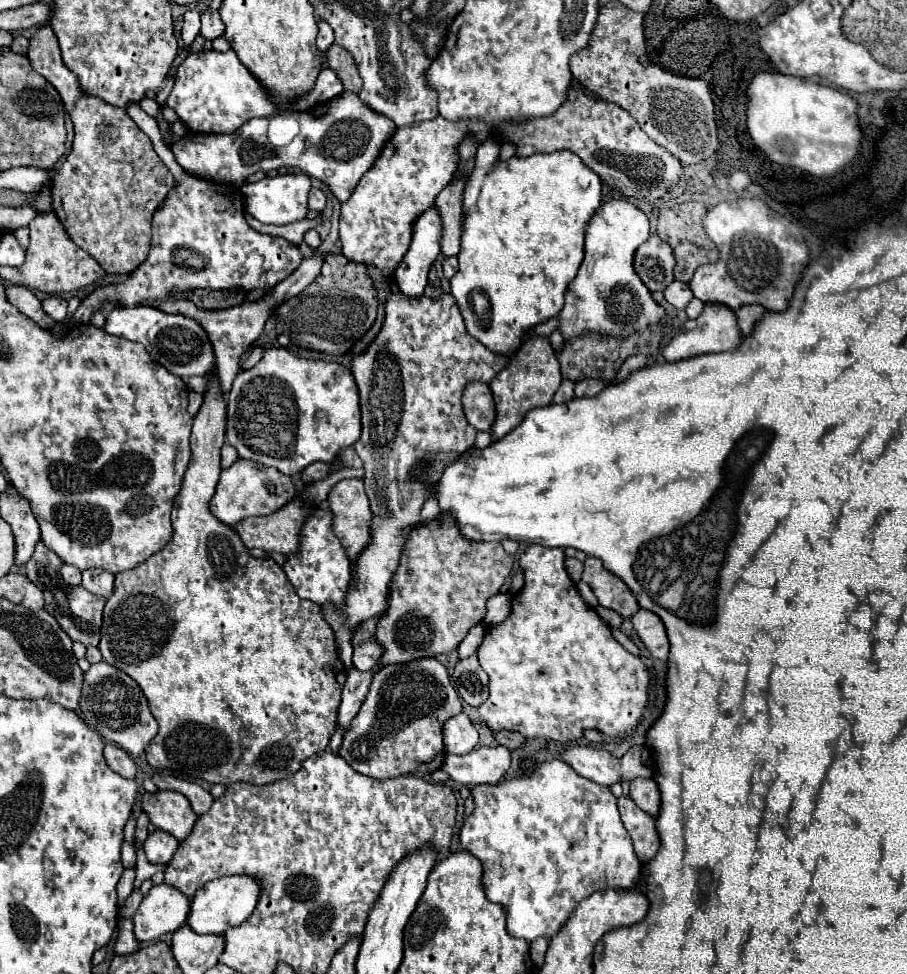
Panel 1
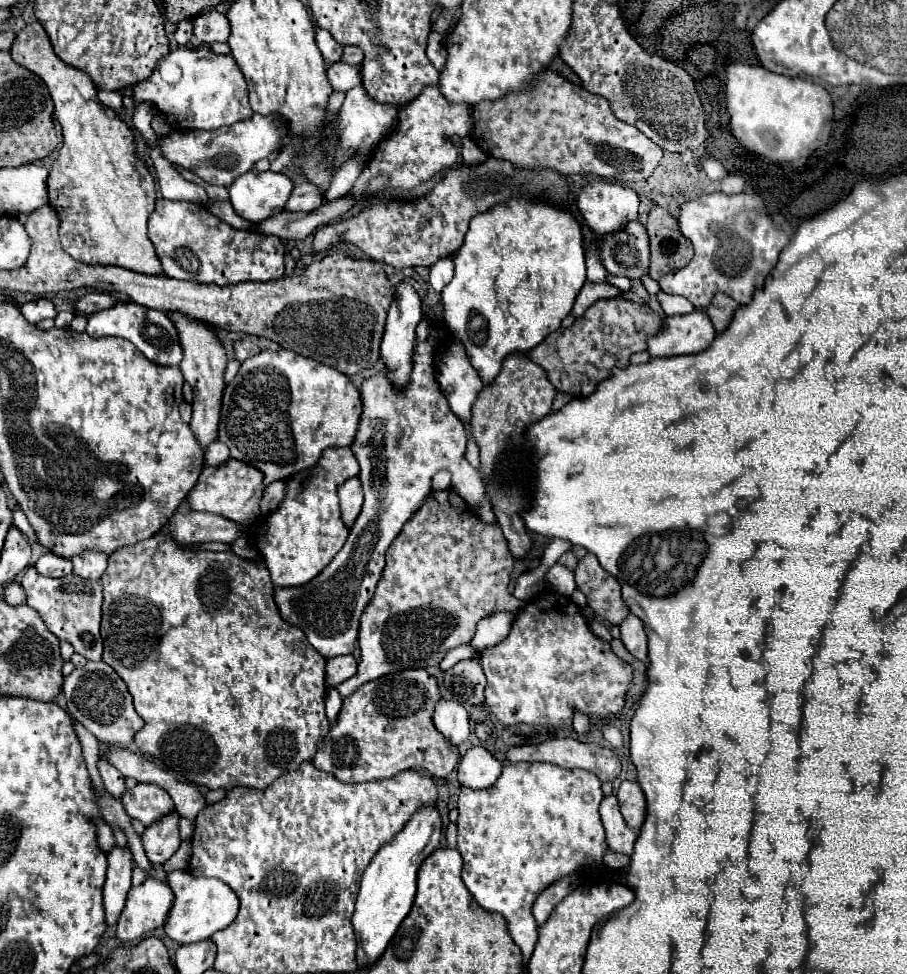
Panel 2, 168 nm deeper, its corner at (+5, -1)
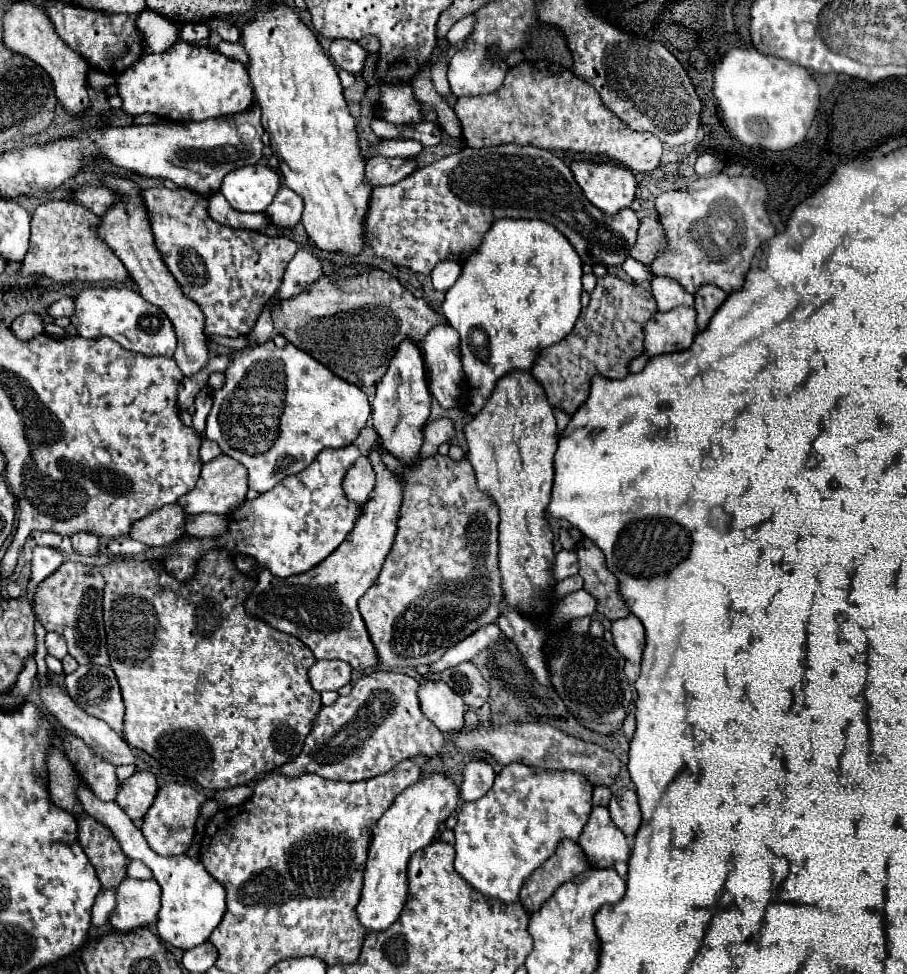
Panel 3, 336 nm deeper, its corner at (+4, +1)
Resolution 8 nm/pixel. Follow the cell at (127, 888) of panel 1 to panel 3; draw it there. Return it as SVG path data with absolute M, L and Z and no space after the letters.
M103 889L93 905L91 915L93 927L103 927L105 923L109 923L109 915L113 913L115 907L117 907L117 889Z

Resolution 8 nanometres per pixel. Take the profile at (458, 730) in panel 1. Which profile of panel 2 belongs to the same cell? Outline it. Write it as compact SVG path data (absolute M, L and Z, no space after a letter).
M440 699L434 707L432 721L434 721L436 729L454 745L460 745L470 735L468 711L458 701Z

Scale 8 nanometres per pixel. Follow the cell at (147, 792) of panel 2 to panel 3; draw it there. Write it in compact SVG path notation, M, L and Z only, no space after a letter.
M135 771L127 781L121 783L115 801L131 819L141 819L153 805L157 791L159 787L153 773Z

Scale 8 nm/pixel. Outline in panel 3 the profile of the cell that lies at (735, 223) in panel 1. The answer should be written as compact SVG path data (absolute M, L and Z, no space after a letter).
M723 173L713 177L701 177L693 181L683 191L667 191L655 199L655 209L659 213L659 221L665 227L669 247L663 251L651 265L651 271L661 277L669 277L677 281L691 295L697 293L701 285L717 285L727 293L739 291L743 287L745 275L751 267L753 255L763 241L775 235L775 227L765 209L767 187L755 177L727 177Z

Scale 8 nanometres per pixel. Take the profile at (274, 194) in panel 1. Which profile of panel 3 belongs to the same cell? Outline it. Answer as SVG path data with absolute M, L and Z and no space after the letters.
M247 165L231 171L221 185L221 193L237 211L263 213L281 187L281 177L267 165Z

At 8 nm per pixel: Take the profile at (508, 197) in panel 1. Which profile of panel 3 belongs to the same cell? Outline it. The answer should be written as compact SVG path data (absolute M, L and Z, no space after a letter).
M497 219L479 247L463 261L461 275L441 305L449 325L461 337L461 361L467 375L469 413L477 413L495 383L515 369L529 371L535 355L559 343L581 311L583 267L565 235L541 219Z

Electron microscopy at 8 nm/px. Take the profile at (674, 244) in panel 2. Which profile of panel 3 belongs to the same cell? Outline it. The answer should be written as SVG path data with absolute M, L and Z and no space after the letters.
M645 217L641 219L641 227L639 227L639 235L637 235L637 243L635 247L629 251L629 255L637 261L641 261L643 265L651 265L653 259L665 251L667 247L667 239L665 239L665 231L661 227L659 219L653 217Z

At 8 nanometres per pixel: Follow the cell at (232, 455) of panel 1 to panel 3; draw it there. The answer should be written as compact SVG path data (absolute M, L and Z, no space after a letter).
M205 441L205 443L201 445L199 457L201 457L203 463L207 463L207 461L213 461L215 457L219 457L221 453L223 453L223 451L221 451L221 447L217 447L217 443L213 443L213 441Z

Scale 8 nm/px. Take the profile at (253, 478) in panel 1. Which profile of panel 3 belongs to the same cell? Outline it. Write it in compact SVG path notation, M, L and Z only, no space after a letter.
M219 455L217 459L205 463L201 467L201 477L199 477L195 489L189 491L187 495L183 495L179 499L179 505L189 515L197 515L197 513L229 515L233 509L237 509L237 507L241 507L241 503L245 503L247 489L249 489L249 483L247 483L245 467L241 467L241 463L237 463L235 459L229 459L229 455Z

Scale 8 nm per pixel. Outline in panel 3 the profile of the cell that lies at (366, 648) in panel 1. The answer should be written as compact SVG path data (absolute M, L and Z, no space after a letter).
M317 661L309 669L309 679L315 691L339 691L351 683L351 669L343 661Z

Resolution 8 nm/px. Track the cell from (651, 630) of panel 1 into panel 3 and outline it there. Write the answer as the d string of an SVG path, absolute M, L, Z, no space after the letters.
M629 615L625 619L615 621L611 633L613 633L613 641L615 641L615 647L619 649L619 653L625 655L625 659L629 659L629 661L639 663L643 647L645 647L643 623L635 615Z

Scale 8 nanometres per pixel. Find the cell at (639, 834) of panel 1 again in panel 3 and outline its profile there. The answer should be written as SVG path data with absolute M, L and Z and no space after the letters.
M593 807L579 845L595 869L611 869L617 861L627 861L631 855L627 837L615 827L607 807Z

